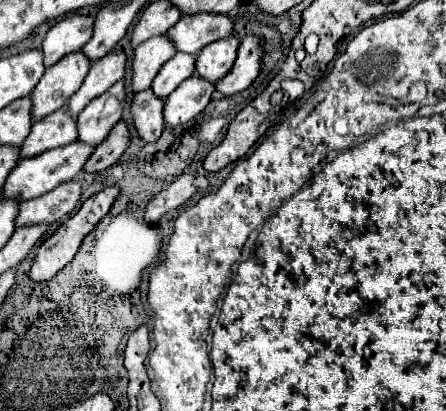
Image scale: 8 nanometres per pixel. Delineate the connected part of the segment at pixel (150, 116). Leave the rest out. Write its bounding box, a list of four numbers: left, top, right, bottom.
[131,90,165,142]

